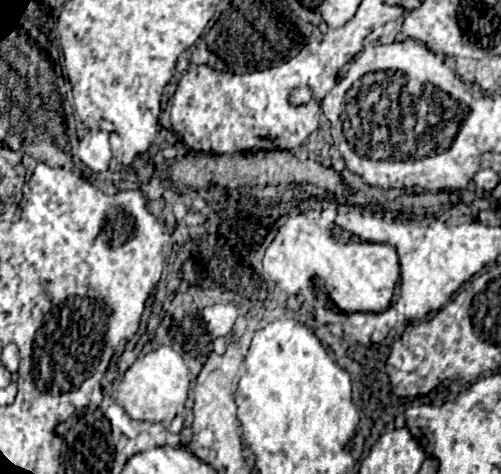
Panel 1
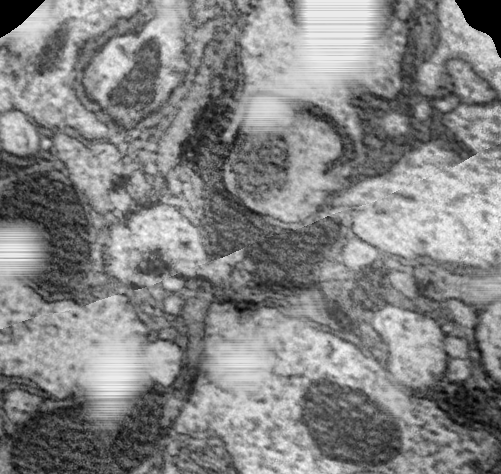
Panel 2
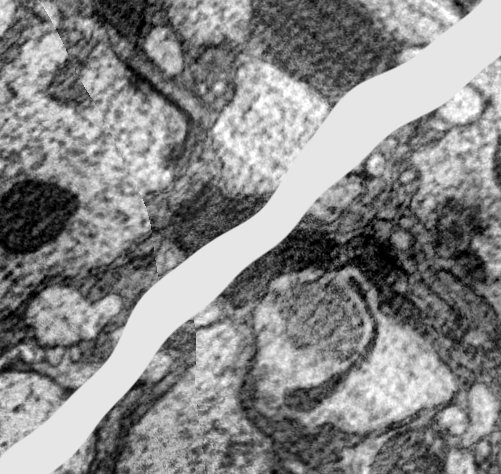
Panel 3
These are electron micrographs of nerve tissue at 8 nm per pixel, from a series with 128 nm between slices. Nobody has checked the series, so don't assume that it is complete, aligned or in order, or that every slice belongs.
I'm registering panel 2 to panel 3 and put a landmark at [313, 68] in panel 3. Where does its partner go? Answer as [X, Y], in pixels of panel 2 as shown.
[74, 227]

